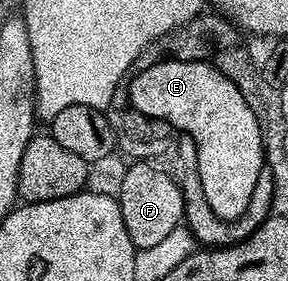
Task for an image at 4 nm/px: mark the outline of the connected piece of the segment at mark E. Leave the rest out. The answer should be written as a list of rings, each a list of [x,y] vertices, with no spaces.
[[[210,61],[158,62],[151,68],[138,71],[130,79],[129,105],[145,116],[168,122],[176,131],[188,134],[193,140],[197,148],[201,188],[205,192],[205,200],[209,200],[209,208],[217,218],[234,222],[246,215],[253,188],[257,188],[257,180],[265,169],[261,129],[249,104],[229,76],[223,75]]]

